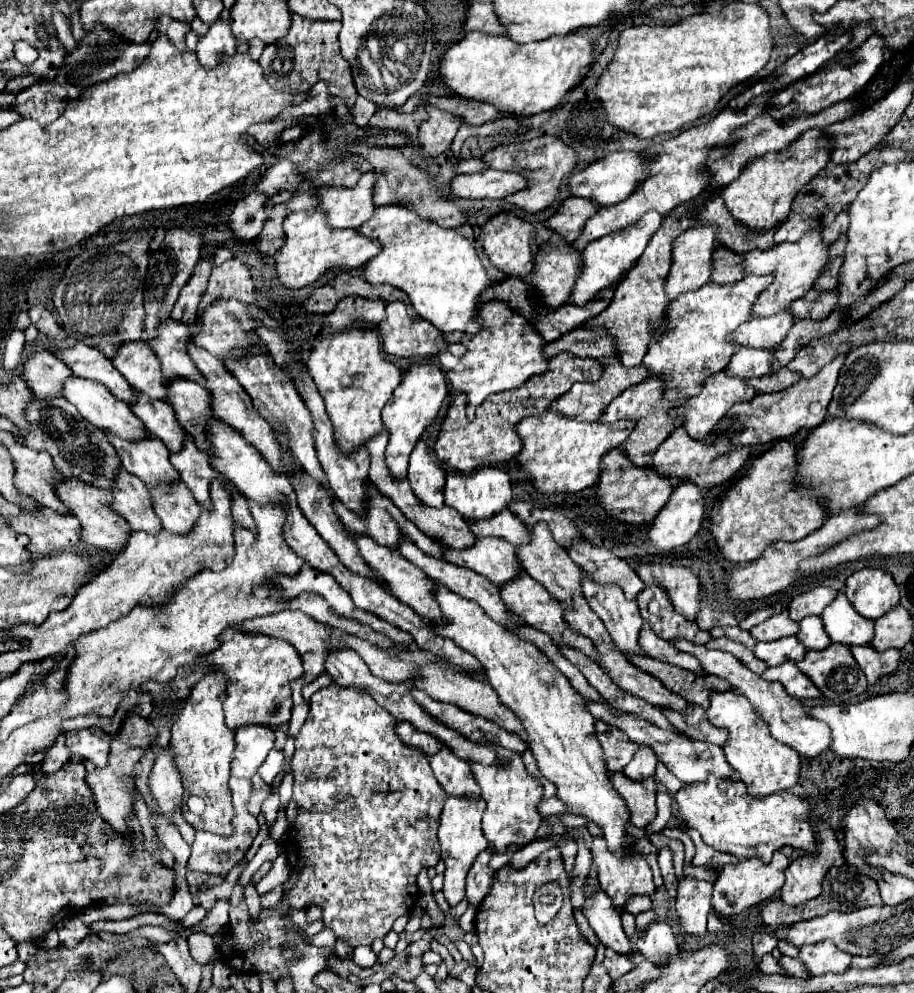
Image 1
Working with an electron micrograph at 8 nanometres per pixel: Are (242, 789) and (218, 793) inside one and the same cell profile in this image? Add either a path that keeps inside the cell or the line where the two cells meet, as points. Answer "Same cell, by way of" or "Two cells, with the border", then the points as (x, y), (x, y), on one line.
Two cells, with the border (196, 829), (220, 836), (232, 835), (231, 821), (234, 817), (234, 809), (231, 787), (229, 787), (229, 779), (231, 777)

